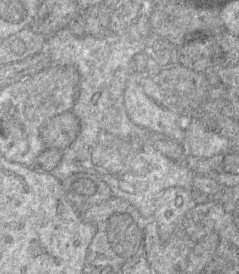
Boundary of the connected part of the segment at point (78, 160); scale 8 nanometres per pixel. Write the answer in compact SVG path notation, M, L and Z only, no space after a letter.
M65 27L47 39L45 50L50 56L51 65L72 66L80 76L79 91L71 110L79 119L80 131L74 142L62 151L61 161L50 173L61 182L79 172L94 175L108 185L114 197L127 201L144 217L154 216L156 200L167 188L181 187L186 190L193 188L195 175L181 162L173 161L160 153L150 143L151 132L136 125L127 115L124 90L127 79L132 73L131 61L136 54L148 51L148 37L130 35L128 30L108 32L103 36L89 34L76 36Z

